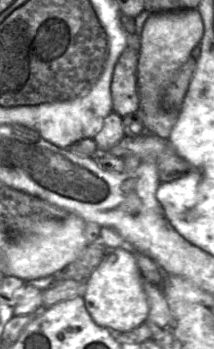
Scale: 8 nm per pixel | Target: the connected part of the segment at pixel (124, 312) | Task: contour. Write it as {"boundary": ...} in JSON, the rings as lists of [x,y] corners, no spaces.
{"boundary":[[[128,244],[109,249],[85,284],[84,302],[92,320],[112,333],[130,331],[143,324],[148,317],[148,301],[143,289],[143,276]]]}

